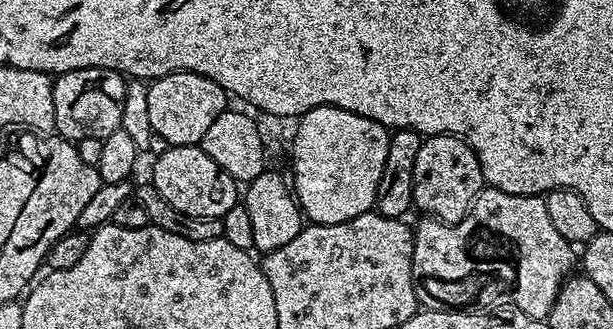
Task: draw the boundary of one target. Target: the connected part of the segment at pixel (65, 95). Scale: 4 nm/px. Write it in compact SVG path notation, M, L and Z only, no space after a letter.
M81 69L58 76L52 82L53 117L58 138L78 141L85 137L104 139L121 128L121 109L125 109L128 80L118 71Z

